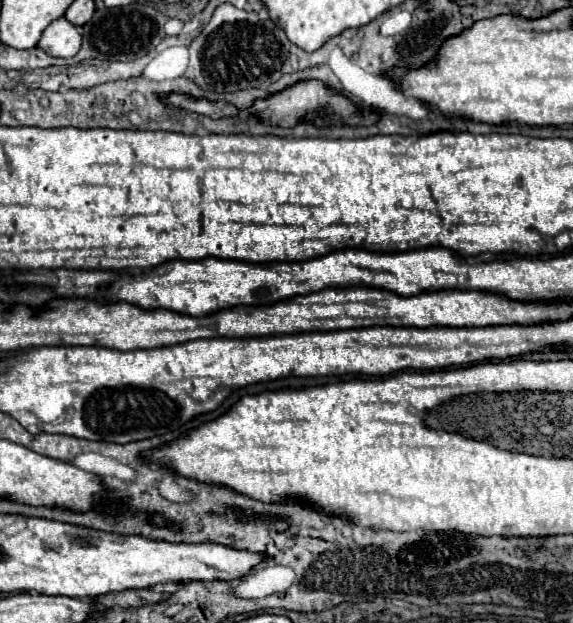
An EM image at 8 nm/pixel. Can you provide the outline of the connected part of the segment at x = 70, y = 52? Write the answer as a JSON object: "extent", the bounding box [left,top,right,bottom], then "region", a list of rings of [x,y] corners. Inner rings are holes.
{"extent":[37,18,81,58],"region":[[[57,18],[45,28],[37,46],[49,56],[71,58],[81,48],[81,34],[71,22],[67,22],[65,18]]]}

